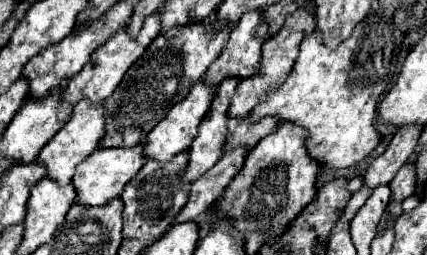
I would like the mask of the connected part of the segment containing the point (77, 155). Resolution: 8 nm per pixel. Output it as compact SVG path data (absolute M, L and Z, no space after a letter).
M82 98L76 106L74 106L74 112L70 116L70 120L66 122L66 126L54 134L54 138L42 148L38 160L48 166L48 174L50 178L58 180L58 184L68 184L74 176L74 168L84 160L88 158L100 144L102 136L106 132L106 108L104 108L104 102L90 102L88 98Z

